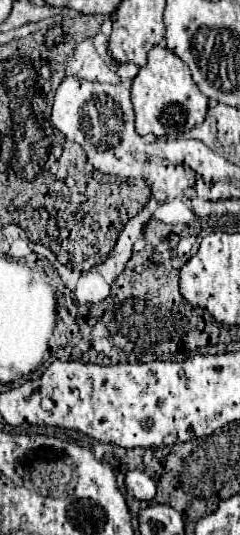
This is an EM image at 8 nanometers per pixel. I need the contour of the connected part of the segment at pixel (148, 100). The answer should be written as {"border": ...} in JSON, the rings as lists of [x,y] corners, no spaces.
{"border":[[[161,44],[149,50],[147,64],[135,76],[131,100],[135,108],[135,128],[141,136],[181,136],[181,132],[191,130],[205,120],[209,102],[209,98],[195,86],[187,64]]]}

